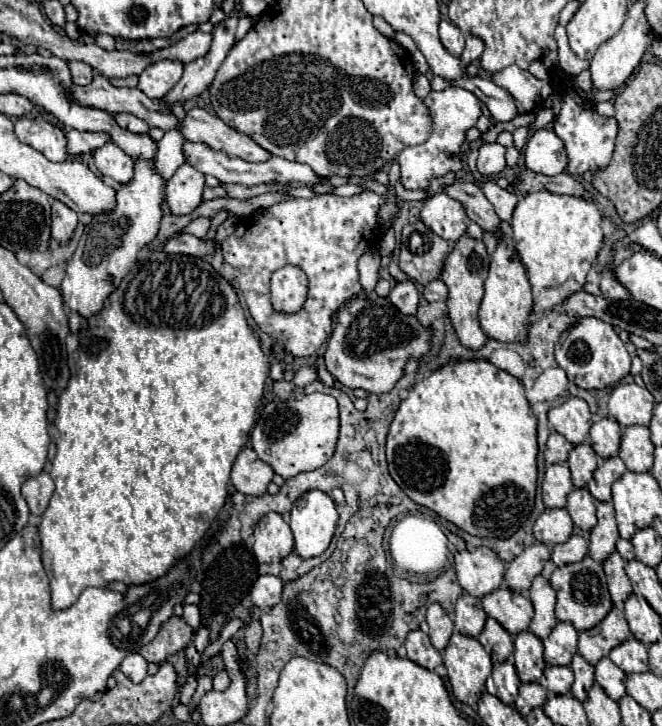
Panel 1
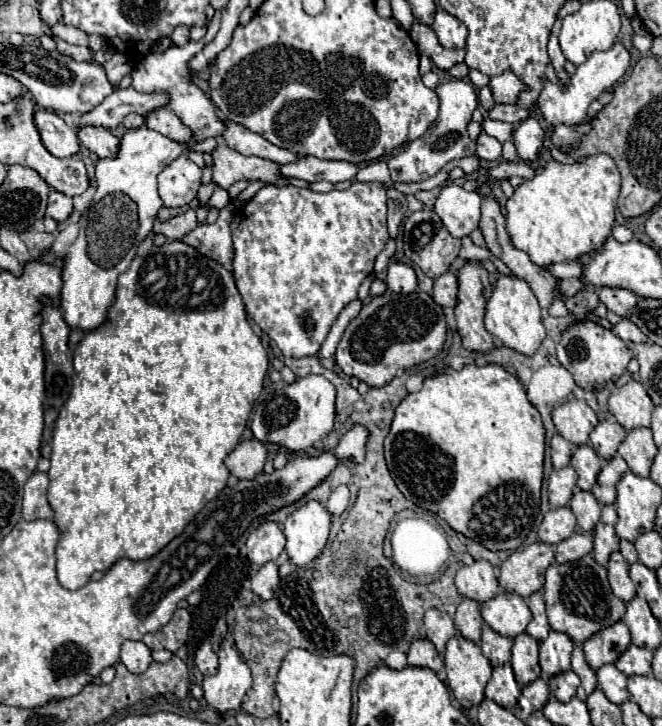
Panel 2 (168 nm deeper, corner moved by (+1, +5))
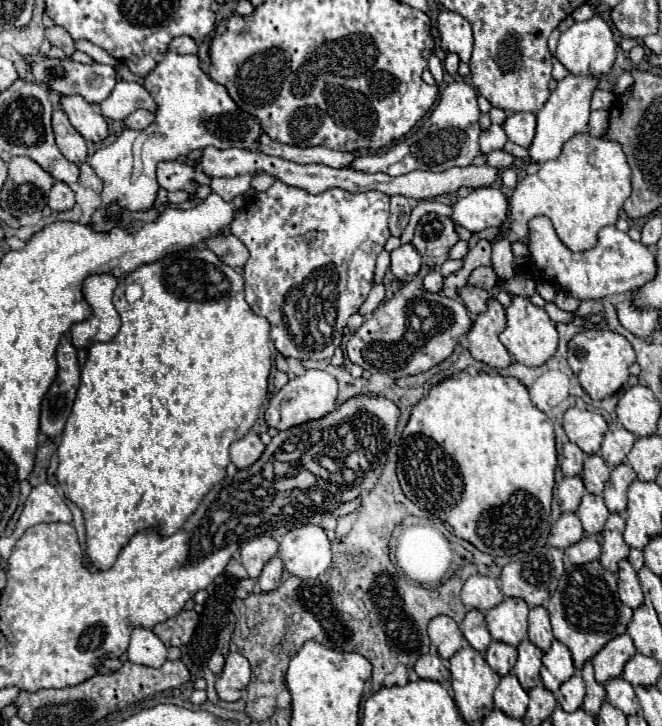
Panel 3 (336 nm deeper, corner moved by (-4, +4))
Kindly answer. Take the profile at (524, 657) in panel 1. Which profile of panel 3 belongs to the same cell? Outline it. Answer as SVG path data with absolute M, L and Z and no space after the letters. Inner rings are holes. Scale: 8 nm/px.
M529 639L521 641L517 651L519 651L519 657L517 657L517 663L513 667L513 673L519 679L519 683L523 685L523 689L529 691L541 683L539 669L541 669L543 651L539 647L535 647Z

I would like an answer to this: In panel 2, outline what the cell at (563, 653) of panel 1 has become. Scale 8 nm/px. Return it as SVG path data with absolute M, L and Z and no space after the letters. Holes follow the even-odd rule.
M552 630L546 640L539 645L539 664L542 678L548 680L554 672L564 672L570 668L570 654L574 650L574 642L566 632Z

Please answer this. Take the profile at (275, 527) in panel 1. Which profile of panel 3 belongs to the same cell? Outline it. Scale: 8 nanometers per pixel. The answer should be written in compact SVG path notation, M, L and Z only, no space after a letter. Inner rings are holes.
M255 537L241 547L241 565L251 579L257 579L261 575L265 563L277 555L277 549L279 543L273 537Z

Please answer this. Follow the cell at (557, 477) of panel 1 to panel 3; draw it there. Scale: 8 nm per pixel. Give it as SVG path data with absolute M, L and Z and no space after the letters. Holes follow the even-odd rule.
M565 477L557 485L557 497L559 497L559 505L561 505L563 513L577 511L583 495L585 495L585 485L583 485L581 477Z

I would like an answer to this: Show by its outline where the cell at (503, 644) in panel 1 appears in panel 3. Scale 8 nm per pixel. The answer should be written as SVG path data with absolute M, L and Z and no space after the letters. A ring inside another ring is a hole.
M493 641L489 645L489 649L485 651L485 659L489 663L489 667L497 673L497 675L509 675L515 661L517 661L517 649L513 645L501 643L501 641Z

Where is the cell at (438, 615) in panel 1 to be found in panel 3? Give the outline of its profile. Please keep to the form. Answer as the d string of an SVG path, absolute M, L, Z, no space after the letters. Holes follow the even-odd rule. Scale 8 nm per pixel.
M439 615L429 623L429 639L443 659L453 657L463 647L463 633L451 617Z

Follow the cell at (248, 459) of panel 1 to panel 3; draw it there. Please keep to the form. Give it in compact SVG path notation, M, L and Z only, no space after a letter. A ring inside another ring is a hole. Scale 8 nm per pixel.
M249 431L243 439L237 439L237 441L231 443L229 453L231 453L231 461L235 463L235 467L237 469L245 469L247 465L255 463L261 457L263 449L265 449L265 445L259 439L259 435Z

